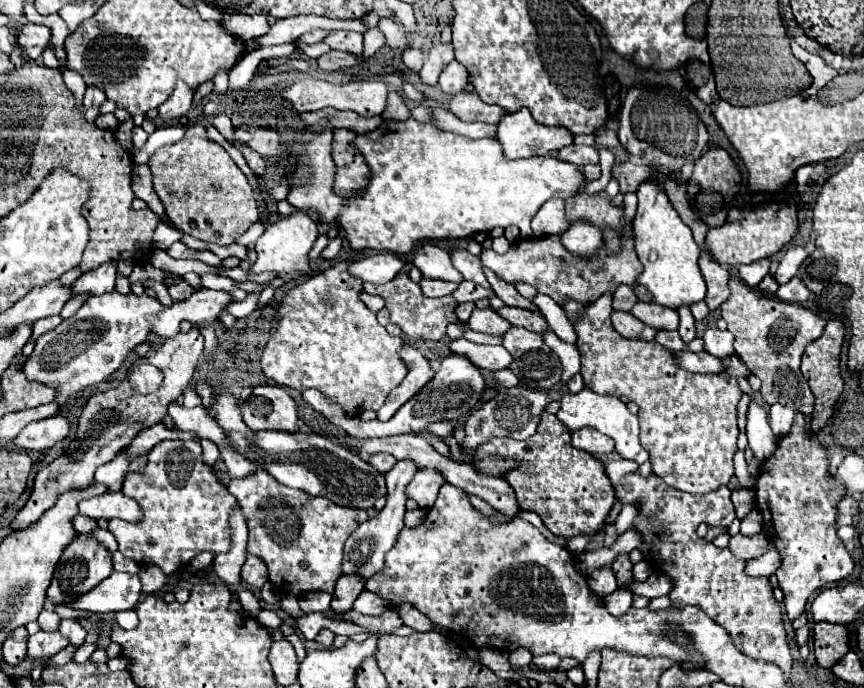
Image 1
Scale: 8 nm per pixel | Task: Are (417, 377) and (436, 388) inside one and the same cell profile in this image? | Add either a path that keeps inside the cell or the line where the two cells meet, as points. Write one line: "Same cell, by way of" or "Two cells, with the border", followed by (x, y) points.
Two cells, with the border (377, 419), (381, 421), (390, 420), (410, 398), (418, 394), (436, 375), (437, 366)

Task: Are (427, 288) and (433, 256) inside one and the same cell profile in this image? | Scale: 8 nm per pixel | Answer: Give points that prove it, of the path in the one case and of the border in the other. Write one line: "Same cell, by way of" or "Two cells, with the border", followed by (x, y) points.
Two cells, with the border (423, 277), (431, 278), (434, 280), (447, 280), (450, 282), (455, 282), (459, 285)

